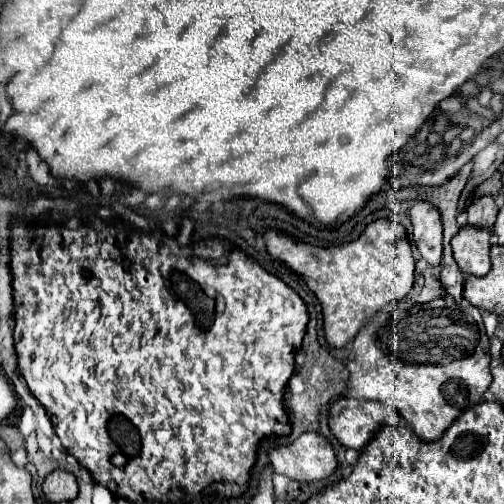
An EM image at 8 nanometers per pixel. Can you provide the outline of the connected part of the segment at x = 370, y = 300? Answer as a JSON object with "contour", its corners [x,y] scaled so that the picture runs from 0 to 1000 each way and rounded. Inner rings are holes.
{"contour":[[[772,433],[728,444],[716,468],[700,480],[633,492],[609,480],[589,480],[577,468],[546,456],[526,460],[526,484],[546,516],[565,520],[589,544],[597,544],[641,611],[645,671],[657,687],[681,690],[704,671],[712,651],[748,623],[760,607],[800,595],[819,567],[823,512],[812,488],[812,472],[800,448]]]}

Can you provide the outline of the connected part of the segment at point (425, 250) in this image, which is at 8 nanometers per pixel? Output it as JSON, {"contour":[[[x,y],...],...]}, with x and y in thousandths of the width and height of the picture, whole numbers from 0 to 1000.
{"contour":[[[839,397],[819,401],[815,417],[815,444],[819,444],[819,480],[831,496],[831,504],[855,524],[867,528],[879,508],[879,448],[875,448],[875,429],[871,417]]]}

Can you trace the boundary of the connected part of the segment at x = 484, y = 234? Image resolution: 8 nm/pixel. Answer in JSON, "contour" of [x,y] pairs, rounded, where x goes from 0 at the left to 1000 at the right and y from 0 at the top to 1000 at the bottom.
{"contour":[[[935,444],[919,448],[895,476],[903,520],[915,536],[938,548],[962,548],[974,536],[970,492],[974,460],[966,452],[938,452]]]}

